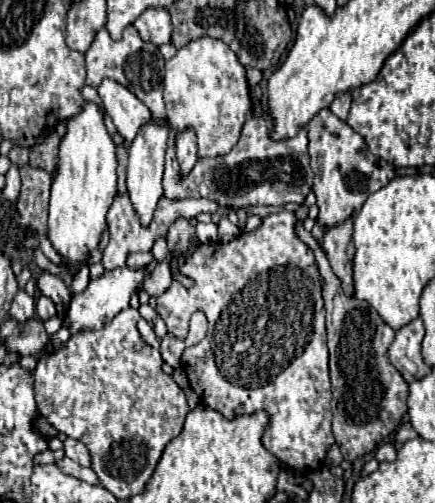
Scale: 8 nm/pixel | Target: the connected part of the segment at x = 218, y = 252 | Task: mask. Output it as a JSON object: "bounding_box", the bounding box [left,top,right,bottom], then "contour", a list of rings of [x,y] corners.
{"bounding_box":[156,211,334,473],"contour":[[[280,211],[280,213],[272,213],[268,217],[262,219],[260,227],[250,231],[250,233],[240,233],[236,239],[228,241],[228,243],[204,243],[200,245],[182,265],[182,273],[186,277],[190,277],[194,281],[194,285],[188,289],[178,281],[172,281],[170,289],[166,293],[162,293],[158,297],[158,305],[156,311],[160,313],[160,317],[164,319],[168,333],[186,339],[188,335],[188,321],[190,315],[200,309],[204,311],[204,315],[208,317],[208,333],[206,337],[188,347],[182,353],[182,369],[186,371],[186,377],[190,381],[190,387],[194,389],[194,393],[200,397],[200,403],[204,403],[206,407],[222,413],[226,419],[234,419],[240,415],[252,415],[256,411],[266,411],[268,413],[268,427],[262,435],[262,445],[288,469],[292,471],[302,471],[302,473],[310,473],[314,469],[320,469],[326,463],[326,455],[330,451],[330,447],[334,445],[334,435],[332,435],[332,387],[330,387],[330,375],[328,375],[328,345],[326,345],[326,327],[324,327],[324,299],[322,299],[322,285],[320,285],[320,275],[318,275],[318,267],[314,261],[312,251],[306,247],[306,243],[296,235],[296,225],[298,225],[298,217],[292,211]]]}

